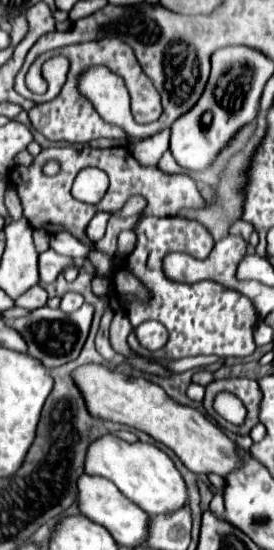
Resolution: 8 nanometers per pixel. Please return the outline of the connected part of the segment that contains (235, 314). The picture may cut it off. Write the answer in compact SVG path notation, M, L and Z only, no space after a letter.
M146 216L142 218L136 228L136 246L124 260L124 268L136 276L150 292L150 300L130 300L126 316L136 328L138 324L146 320L158 320L168 330L168 342L164 348L150 352L140 346L134 332L128 336L128 346L140 354L140 356L156 356L156 358L186 358L186 356L198 356L198 354L214 354L218 358L230 358L230 356L250 356L254 346L253 332L258 320L256 310L251 309L250 298L246 298L240 292L226 290L224 286L204 280L194 284L174 282L166 278L162 260L168 252L186 252L198 260L208 258L208 254L214 248L214 238L196 220L170 216L170 218L154 218Z

